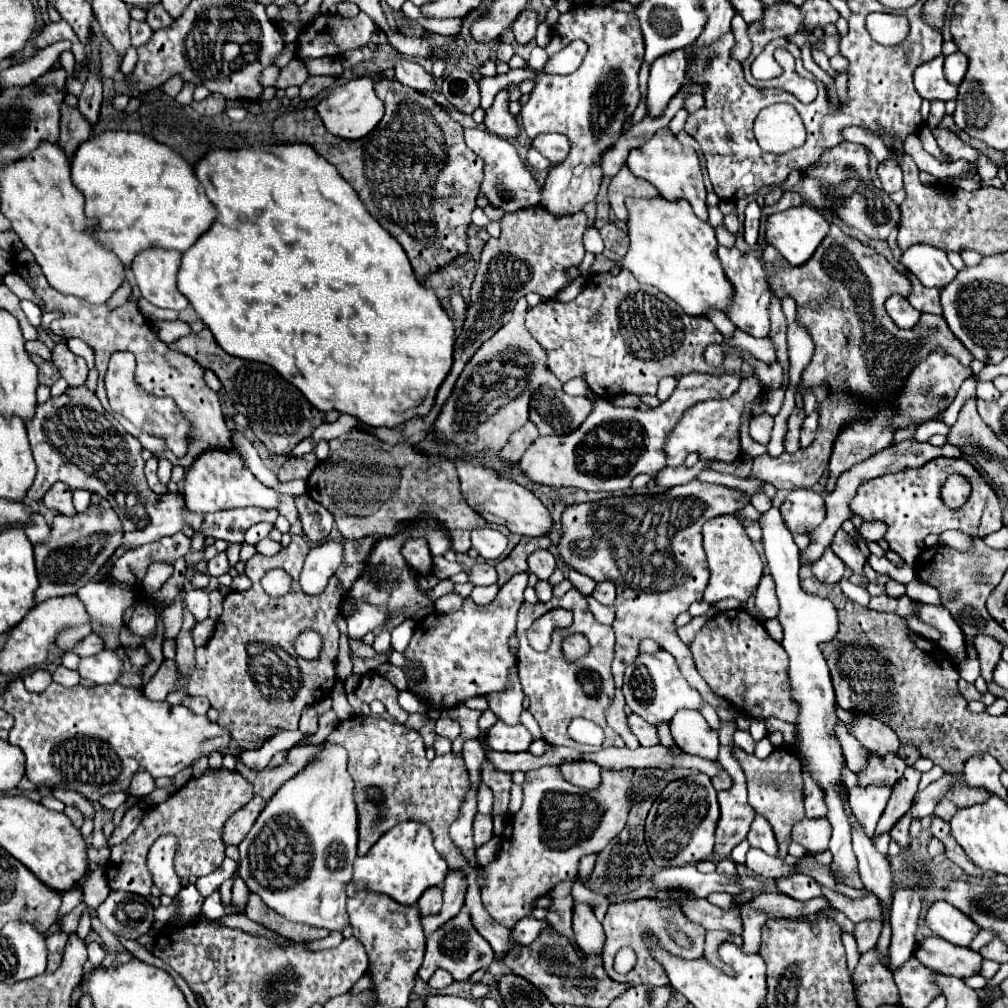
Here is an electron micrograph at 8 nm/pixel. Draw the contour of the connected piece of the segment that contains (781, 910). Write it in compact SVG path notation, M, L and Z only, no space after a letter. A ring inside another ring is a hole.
M758 893L752 901L740 903L740 917L744 923L744 945L746 953L758 953L760 949L760 929L768 919L792 919L800 915L810 915L820 909L826 909L830 903L826 897L796 901L792 897L784 897L784 893Z

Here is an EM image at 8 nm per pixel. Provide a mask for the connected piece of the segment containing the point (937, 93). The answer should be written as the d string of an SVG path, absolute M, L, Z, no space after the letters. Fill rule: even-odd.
M942 53L916 67L914 85L916 85L916 91L920 93L920 97L924 97L928 101L956 99L956 93L958 93L958 89L954 85L950 85L944 77L944 55Z

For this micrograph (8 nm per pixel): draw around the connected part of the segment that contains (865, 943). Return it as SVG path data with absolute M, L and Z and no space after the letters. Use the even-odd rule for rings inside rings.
M862 921L856 925L854 935L856 935L856 943L858 943L860 953L864 953L872 945L876 945L880 929L882 929L882 921Z

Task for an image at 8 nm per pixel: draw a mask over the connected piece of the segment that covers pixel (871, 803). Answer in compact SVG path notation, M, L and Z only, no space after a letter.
M868 785L868 787L854 787L850 789L850 805L856 819L862 823L868 837L874 835L876 823L888 803L890 797L888 785Z

